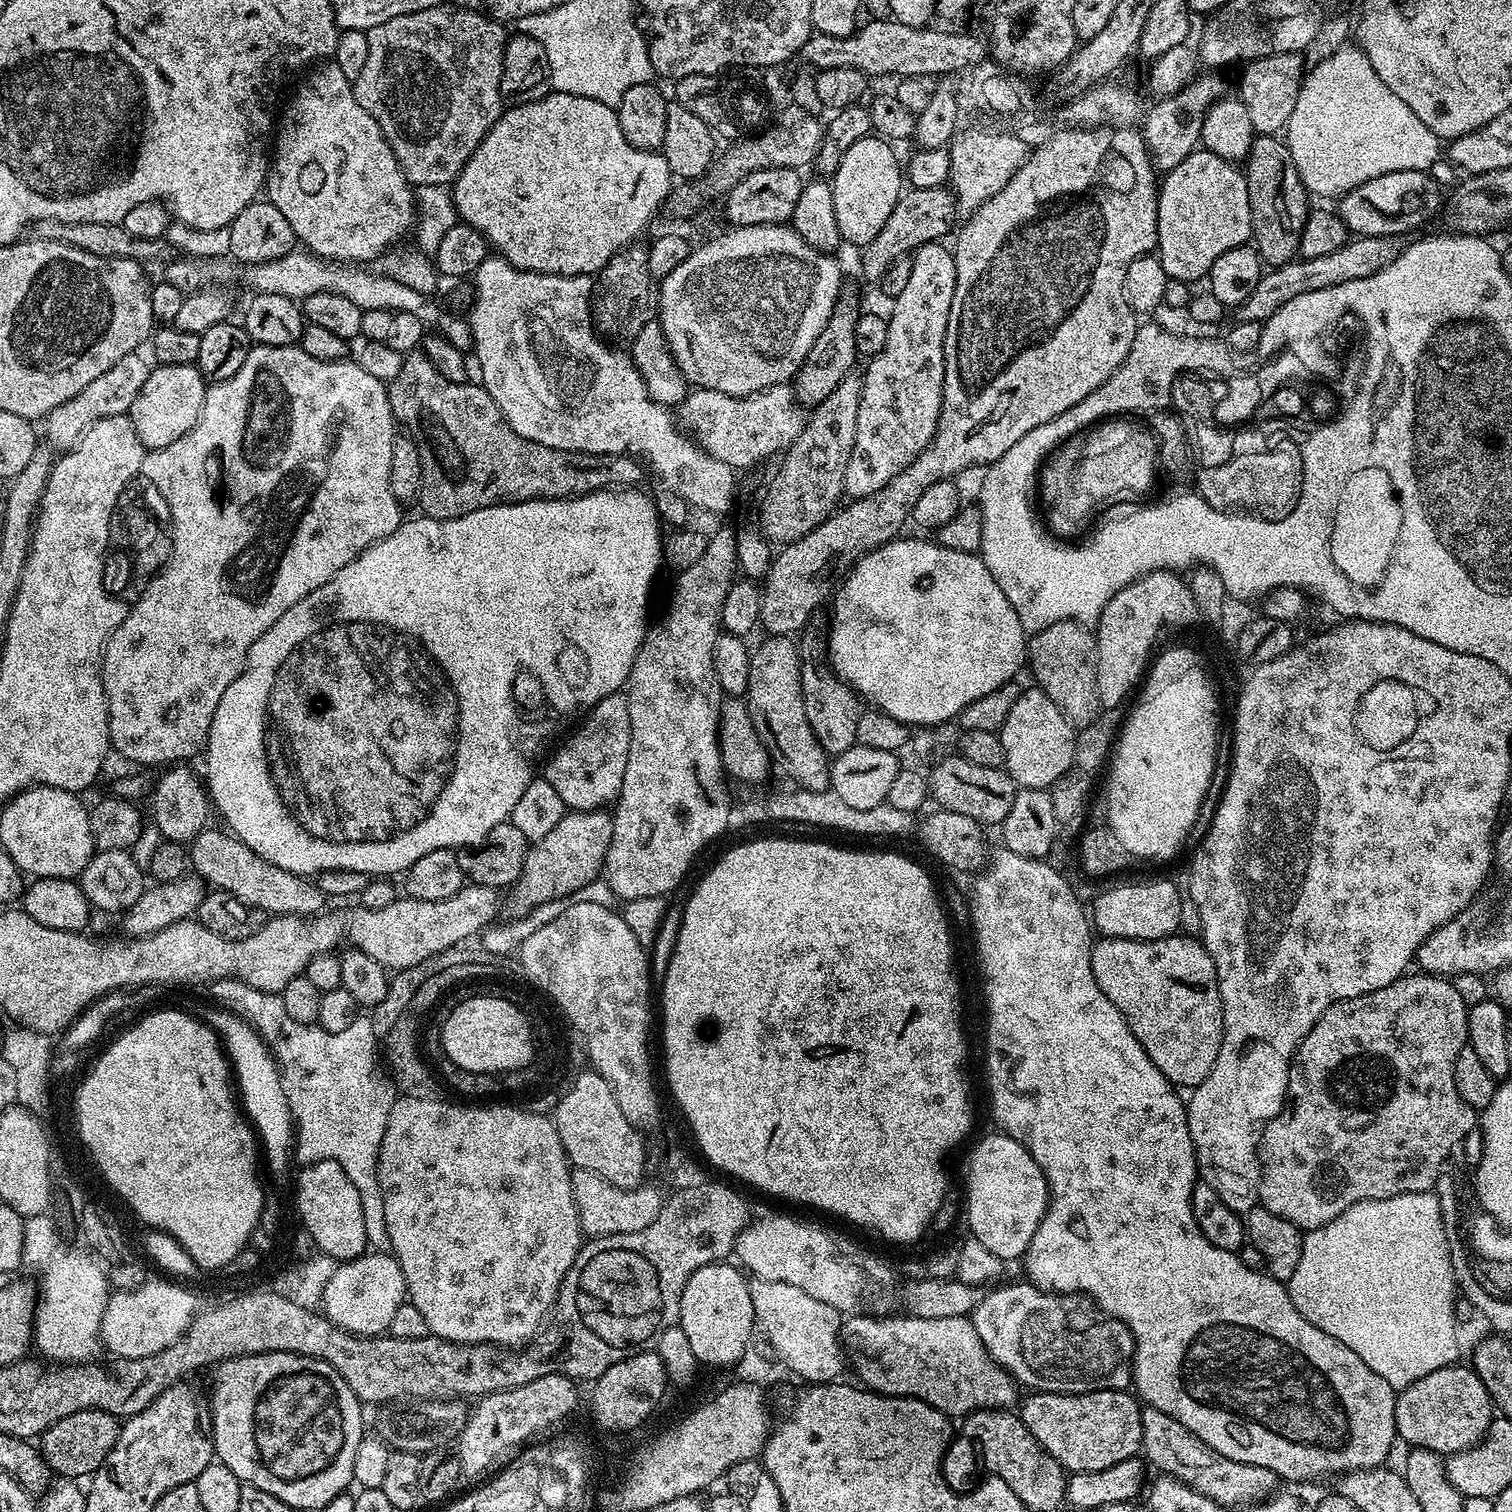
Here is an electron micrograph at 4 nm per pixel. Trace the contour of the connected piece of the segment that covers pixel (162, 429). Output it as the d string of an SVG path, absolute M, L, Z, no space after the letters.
M195 364L153 367L126 413L144 449L165 448L170 446L170 442L178 442L178 438L186 435L200 421L205 391L204 375Z

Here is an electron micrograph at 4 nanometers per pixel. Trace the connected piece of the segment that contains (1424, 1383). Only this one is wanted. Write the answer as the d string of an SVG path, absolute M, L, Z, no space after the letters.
M1471 1367L1439 1368L1426 1378L1399 1389L1396 1398L1396 1435L1408 1446L1428 1448L1437 1454L1461 1452L1480 1443L1494 1419L1494 1405L1486 1386Z

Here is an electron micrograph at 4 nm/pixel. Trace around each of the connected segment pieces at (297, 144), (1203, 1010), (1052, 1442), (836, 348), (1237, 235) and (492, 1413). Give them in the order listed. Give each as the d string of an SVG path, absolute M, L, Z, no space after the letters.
M328 62L325 68L318 69L309 78L308 88L302 89L297 94L296 100L290 101L285 106L284 113L281 116L279 113L278 131L274 136L274 159L271 161L270 175L266 180L266 192L272 195L269 196L271 203L275 204L278 210L282 210L282 214L286 214L286 222L290 222L297 241L305 249L315 253L316 256L321 258L331 258L330 256L333 256L336 260L332 260L336 262L372 260L375 256L382 255L384 248L390 247L399 236L404 236L407 232L409 235L410 229L414 224L414 192L410 187L409 181L406 179L406 173L401 168L400 163L394 158L394 154L390 150L390 146L387 140L385 140L382 130L378 126L378 122L374 122L374 118L370 118L370 114L366 114L366 110L362 110L362 106L358 106L353 81L348 80L346 74L342 74L342 70L334 62Z
M1184 934L1164 936L1160 940L1100 938L1092 945L1092 973L1104 997L1124 1015L1129 1030L1138 1038L1138 1042L1146 1050L1148 1057L1162 1070L1162 1074L1168 1079L1169 1084L1180 1090L1191 1090L1197 1088L1207 1078L1210 1070L1214 1070L1214 1062L1218 1058L1218 1050L1222 1046L1222 1034L1224 1033L1224 1003L1220 997L1220 983L1216 977L1216 964L1212 960L1212 955L1208 953L1207 948L1199 939L1189 938Z
M1036 1390L1028 1395L1032 1396L1025 1398L1024 1405L1022 1400L1018 1408L1020 1421L1069 1473L1106 1470L1118 1462L1133 1459L1141 1451L1144 1442L1142 1408L1131 1391L1061 1394Z
M844 292L837 297L822 334L815 340L815 344L798 374L801 390L798 392L798 398L803 405L818 406L825 403L843 380L851 375L853 371L851 368L856 356L858 357L857 322L861 315L861 309L858 310L858 300L854 295Z
M1197 150L1189 154L1178 166L1174 166L1163 177L1158 188L1158 199L1156 202L1156 243L1158 245L1158 259L1160 265L1166 270L1166 274L1174 280L1194 282L1200 280L1211 273L1214 262L1226 254L1226 250L1234 250L1247 245L1252 240L1252 219L1250 218L1250 206L1248 205L1248 181L1243 175L1235 172L1233 165L1218 158L1213 152L1207 150Z
M548 1370L536 1380L517 1388L489 1392L478 1404L477 1408L471 1409L458 1437L458 1459L465 1477L486 1471L503 1454L504 1448L512 1448L520 1443L523 1445L532 1440L530 1438L535 1432L540 1432L543 1428L558 1423L563 1416L570 1415L576 1404L576 1384L570 1377Z

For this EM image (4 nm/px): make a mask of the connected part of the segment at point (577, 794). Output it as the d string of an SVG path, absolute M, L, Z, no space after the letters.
M612 693L593 707L582 726L551 758L544 778L554 786L565 807L590 812L607 807L620 795L621 782L629 756L629 734L625 730L627 703L621 693Z

